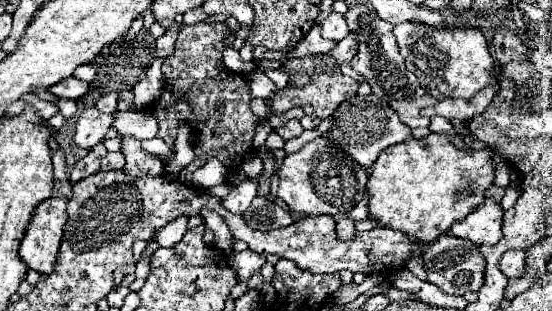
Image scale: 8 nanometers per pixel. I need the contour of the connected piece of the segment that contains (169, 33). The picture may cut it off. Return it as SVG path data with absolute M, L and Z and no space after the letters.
M174 23L170 29L166 29L166 33L164 33L162 37L156 39L156 45L158 45L158 57L170 57L170 55L174 53L174 43L176 43L178 31L180 31L180 25Z

